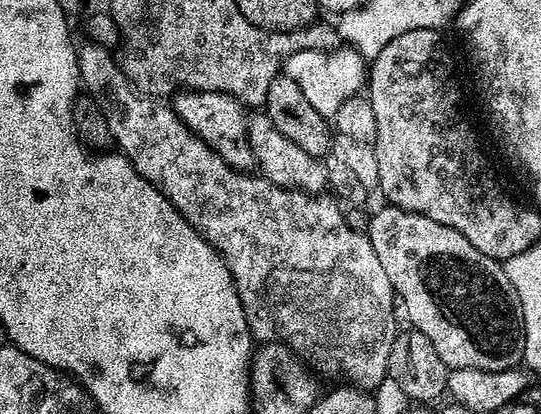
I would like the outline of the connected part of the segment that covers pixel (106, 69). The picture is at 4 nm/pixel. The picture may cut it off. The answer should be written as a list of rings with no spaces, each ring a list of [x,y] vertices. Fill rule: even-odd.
[[[95,42],[87,43],[88,44],[84,45],[81,43],[76,53],[76,61],[80,67],[80,84],[82,85],[83,91],[87,93],[87,95],[92,96],[94,102],[98,102],[102,114],[106,114],[106,122],[108,123],[108,129],[112,135],[115,147],[131,162],[136,173],[142,178],[146,178],[146,182],[150,182],[155,186],[158,191],[179,210],[182,214],[182,218],[186,218],[186,222],[190,222],[192,228],[199,230],[203,236],[216,247],[217,252],[219,252],[220,256],[226,262],[226,266],[234,278],[234,286],[236,287],[238,298],[242,304],[242,310],[246,316],[248,329],[252,332],[253,337],[255,337],[257,341],[264,340],[260,342],[281,340],[281,342],[285,344],[281,345],[283,345],[285,349],[291,350],[297,357],[303,358],[305,361],[312,360],[313,365],[311,364],[311,367],[313,369],[340,368],[341,374],[348,379],[345,381],[347,381],[349,385],[365,390],[375,390],[379,388],[380,383],[382,383],[388,375],[387,358],[390,354],[391,343],[394,342],[397,336],[398,326],[396,326],[396,316],[392,313],[394,293],[390,286],[390,278],[386,278],[386,270],[382,270],[382,262],[378,262],[378,254],[374,254],[367,235],[365,235],[361,229],[359,232],[358,229],[351,228],[351,226],[344,221],[344,216],[340,213],[341,205],[337,203],[331,195],[295,192],[292,188],[283,188],[277,184],[272,184],[259,174],[248,176],[252,174],[244,170],[231,168],[215,150],[210,146],[206,146],[177,118],[175,111],[173,111],[169,105],[167,108],[164,102],[157,102],[153,97],[140,92],[137,88],[133,88],[132,83],[122,74],[117,57],[113,55],[109,49],[101,48],[100,45]]]

